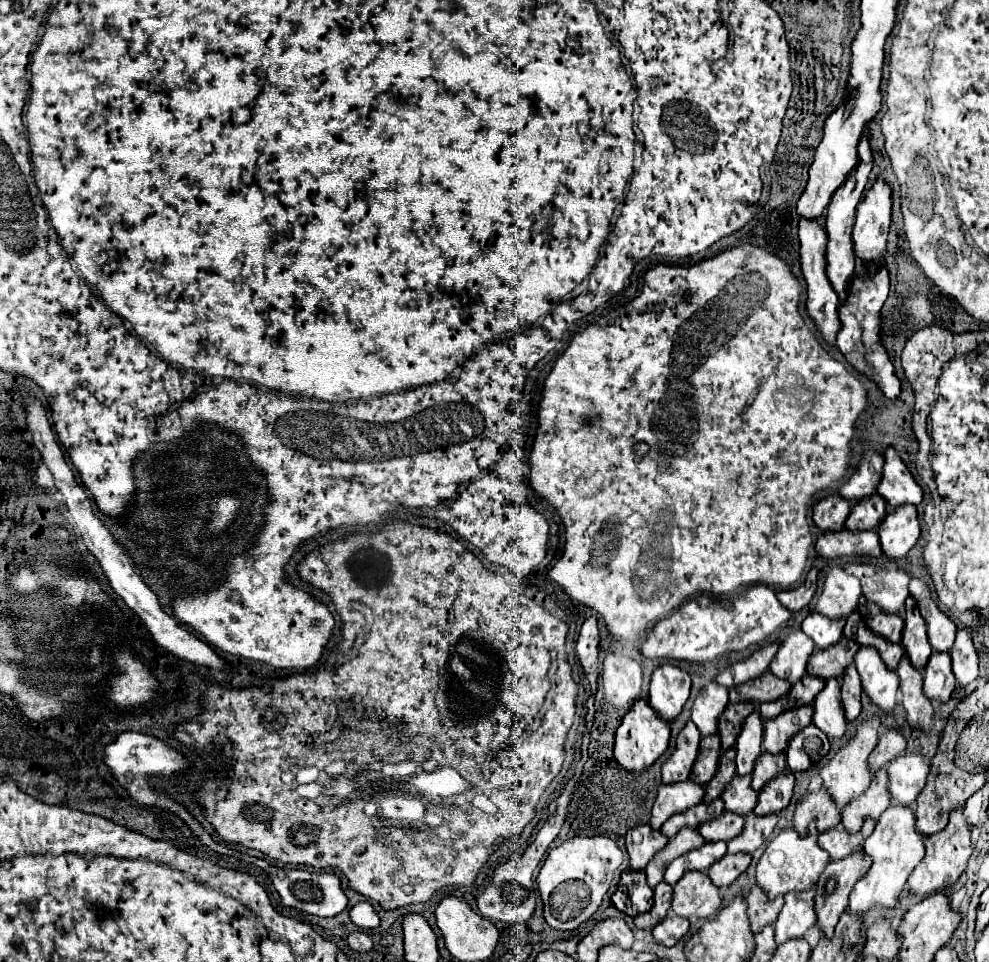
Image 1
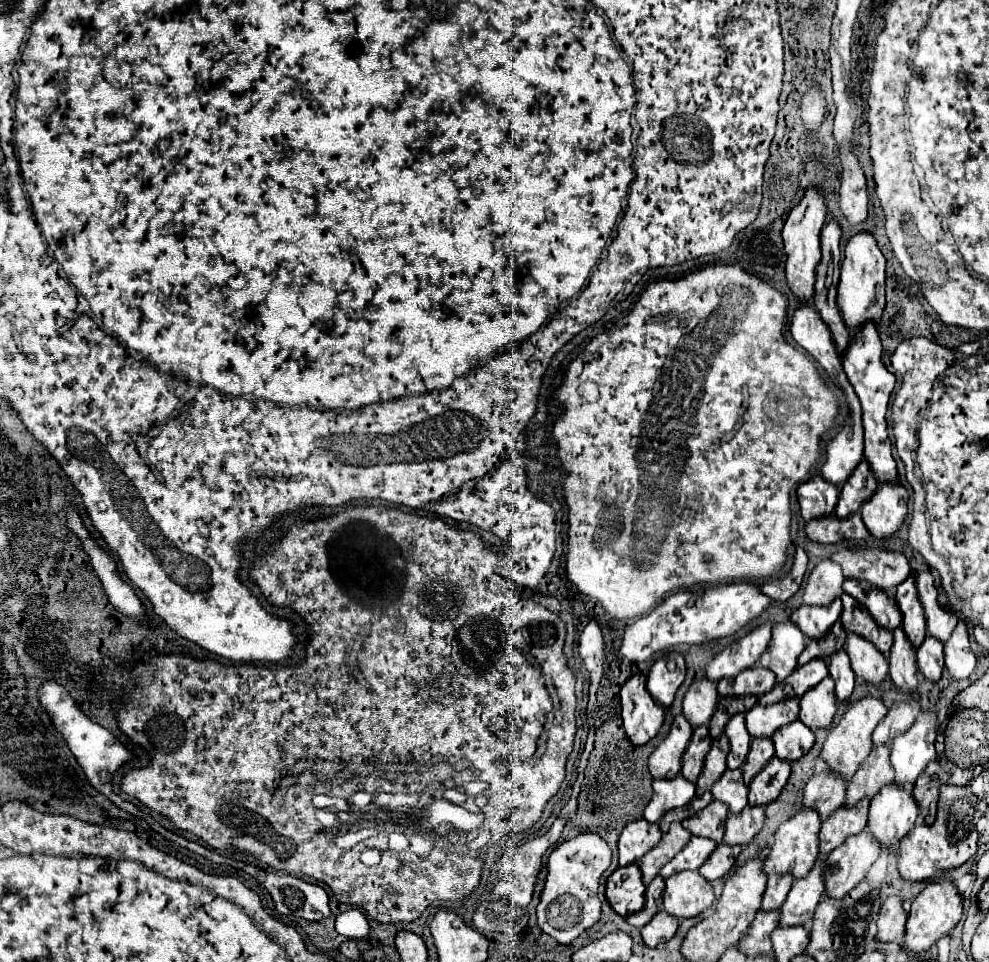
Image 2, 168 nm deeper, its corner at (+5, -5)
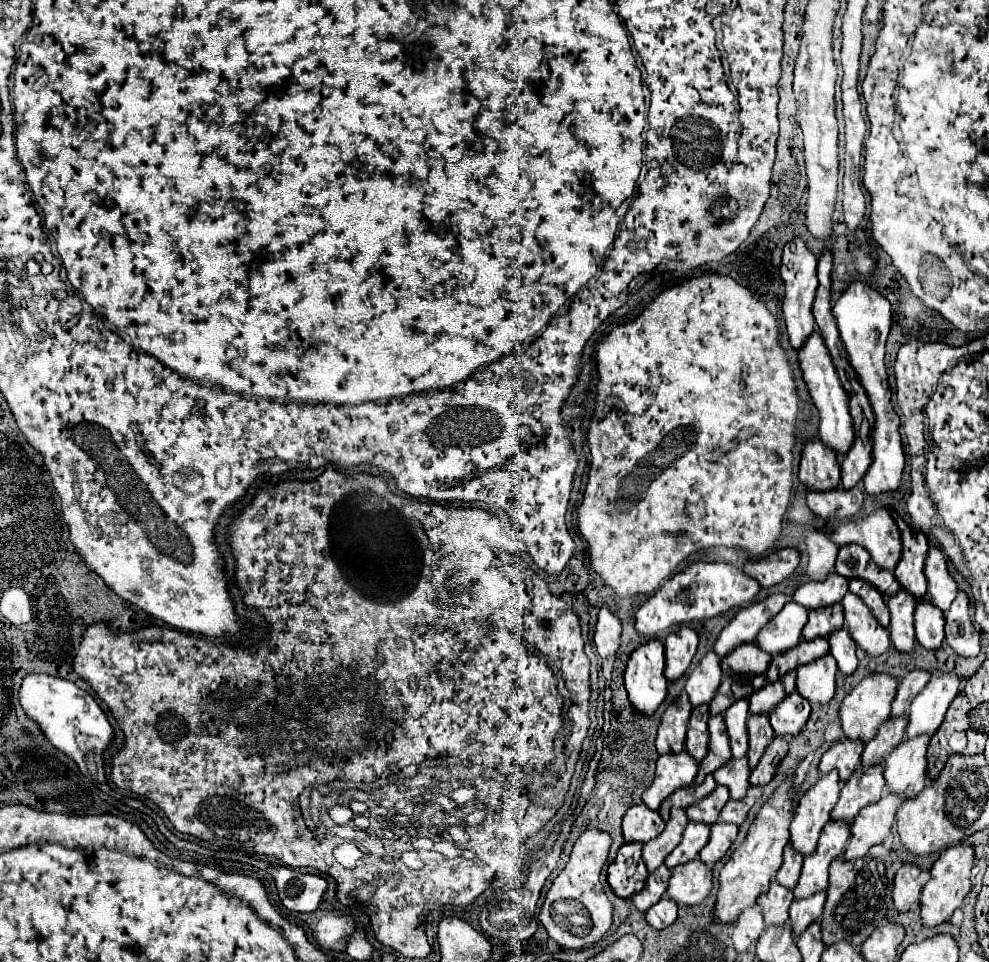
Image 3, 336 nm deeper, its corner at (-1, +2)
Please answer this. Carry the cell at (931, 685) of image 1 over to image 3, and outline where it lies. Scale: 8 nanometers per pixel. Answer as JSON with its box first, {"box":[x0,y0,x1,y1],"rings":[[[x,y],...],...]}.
{"box":[915,597,943,651],"rings":[[[927,597],[919,599],[915,605],[915,633],[917,633],[917,641],[933,651],[941,645],[943,641],[943,611],[939,607],[935,607]]]}

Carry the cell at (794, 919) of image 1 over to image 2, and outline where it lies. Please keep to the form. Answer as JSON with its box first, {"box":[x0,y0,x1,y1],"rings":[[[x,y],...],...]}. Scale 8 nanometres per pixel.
{"box":[779,856,823,928],"rings":[[[819,856],[815,868],[811,870],[811,874],[807,874],[807,878],[799,878],[793,882],[787,900],[781,906],[781,920],[779,920],[781,928],[809,924],[809,920],[813,918],[813,912],[823,894],[821,860],[823,856]]]}

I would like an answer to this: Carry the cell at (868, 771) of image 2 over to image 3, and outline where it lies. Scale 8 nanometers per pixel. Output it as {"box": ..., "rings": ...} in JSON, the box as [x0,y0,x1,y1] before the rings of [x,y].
{"box":[861,715,909,767],"rings":[[[907,715],[889,717],[889,719],[877,729],[877,735],[865,745],[865,751],[863,751],[863,755],[861,755],[863,767],[877,765],[879,761],[885,759],[885,755],[889,755],[889,751],[893,751],[893,749],[897,747],[897,743],[903,741],[907,721],[909,721]]]}

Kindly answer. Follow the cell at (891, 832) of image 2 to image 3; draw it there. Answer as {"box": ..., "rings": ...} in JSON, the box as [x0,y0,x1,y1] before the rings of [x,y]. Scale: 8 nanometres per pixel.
{"box":[883,735,929,799],"rings":[[[917,735],[915,739],[905,739],[897,745],[897,751],[887,755],[883,763],[887,791],[905,795],[905,799],[919,795],[919,791],[925,787],[927,745],[929,735]]]}

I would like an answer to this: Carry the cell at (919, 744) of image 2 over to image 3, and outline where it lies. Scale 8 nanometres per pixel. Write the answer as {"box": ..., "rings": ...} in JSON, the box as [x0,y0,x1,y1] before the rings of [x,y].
{"box":[905,673,963,737],"rings":[[[955,673],[933,675],[931,681],[913,699],[909,707],[909,727],[905,729],[905,735],[907,737],[917,737],[921,733],[933,735],[939,729],[951,701],[957,697],[961,681],[963,677]]]}

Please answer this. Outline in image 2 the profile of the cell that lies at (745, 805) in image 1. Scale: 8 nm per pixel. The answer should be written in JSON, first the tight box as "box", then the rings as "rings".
{"box":[711,770,747,814],"rings":[[[727,770],[715,786],[711,786],[711,794],[715,800],[725,802],[731,814],[739,814],[747,806],[747,786],[743,784],[741,770]]]}

